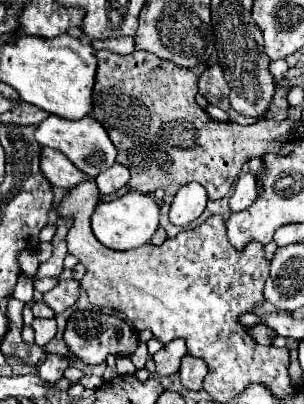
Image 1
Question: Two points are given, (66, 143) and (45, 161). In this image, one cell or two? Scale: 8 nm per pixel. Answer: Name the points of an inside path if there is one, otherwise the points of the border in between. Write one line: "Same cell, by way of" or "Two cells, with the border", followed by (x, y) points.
Two cells, with the border (43, 147), (48, 147), (65, 154), (78, 170), (81, 170), (84, 174), (89, 174), (91, 179)

